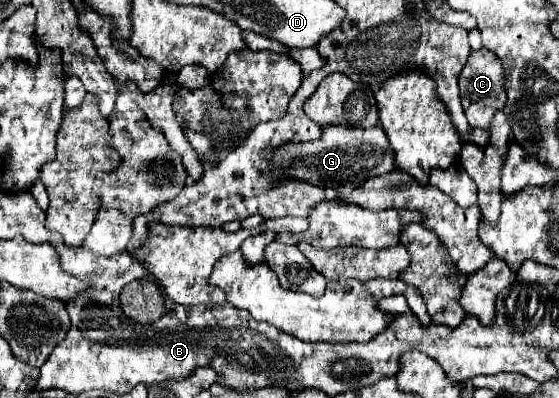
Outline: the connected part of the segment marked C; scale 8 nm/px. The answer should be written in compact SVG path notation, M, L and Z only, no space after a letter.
M487 49L471 51L471 55L461 71L459 89L461 89L463 111L469 119L469 125L479 127L479 129L487 129L489 123L493 121L495 113L501 111L505 107L505 101L507 101L507 95L503 89L503 67L501 67L501 61L497 59L497 55L487 51Z

